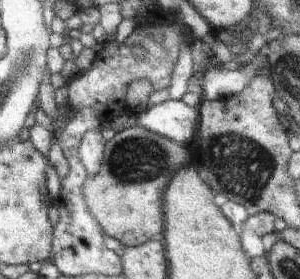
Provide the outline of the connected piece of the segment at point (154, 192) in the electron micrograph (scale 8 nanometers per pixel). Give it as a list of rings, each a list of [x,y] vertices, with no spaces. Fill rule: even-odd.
[[[137,125],[109,138],[103,154],[102,167],[98,173],[86,178],[83,190],[88,212],[98,223],[105,238],[111,237],[122,243],[122,248],[127,248],[139,247],[143,242],[151,240],[153,236],[161,234],[163,232],[163,190],[173,180],[175,172],[179,172],[179,168],[183,166],[191,166],[191,162],[195,162],[195,154],[191,154],[191,146],[183,146]]]

